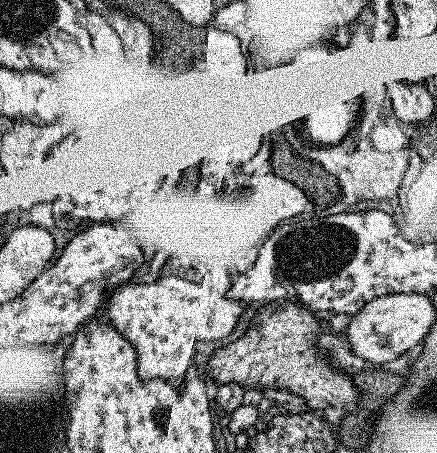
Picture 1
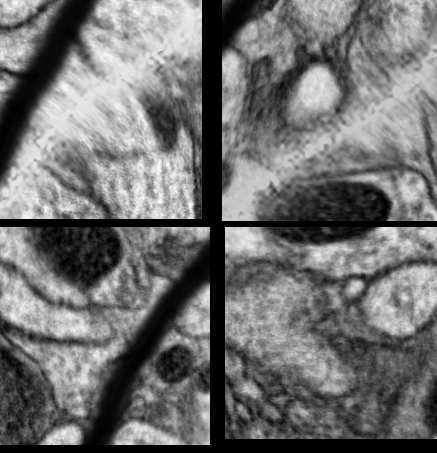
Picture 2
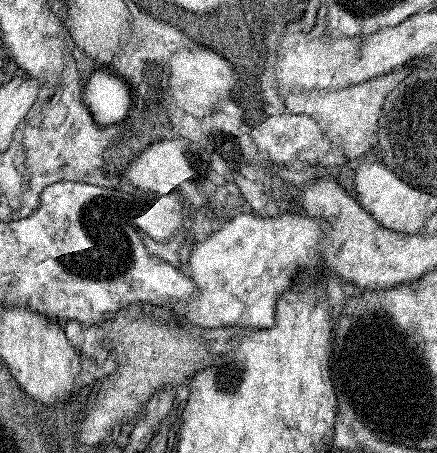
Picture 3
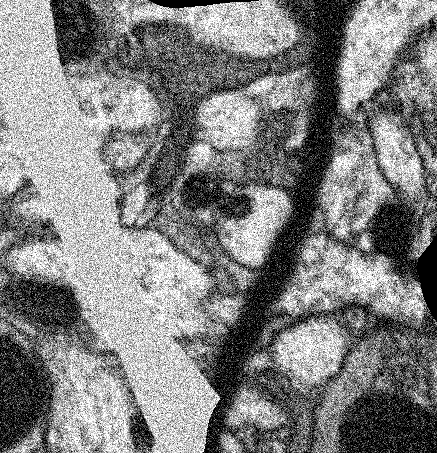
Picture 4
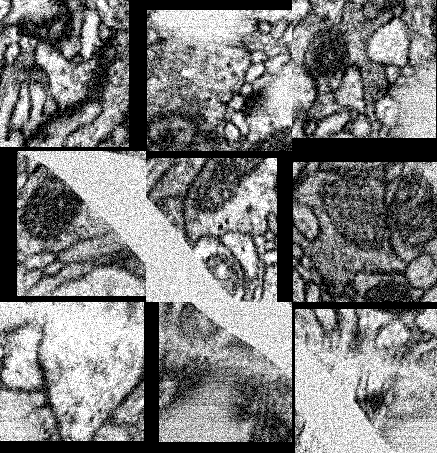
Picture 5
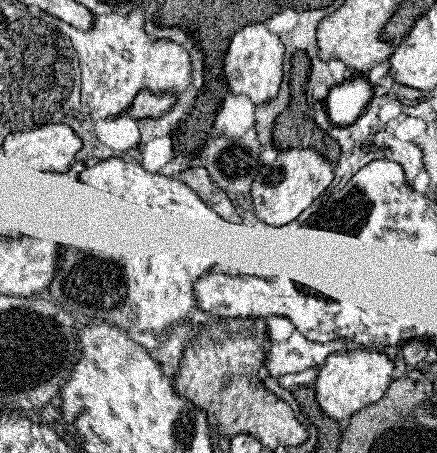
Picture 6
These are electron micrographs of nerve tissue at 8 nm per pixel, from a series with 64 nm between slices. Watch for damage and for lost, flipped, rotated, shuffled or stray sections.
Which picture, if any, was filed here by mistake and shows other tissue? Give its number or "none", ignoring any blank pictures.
5

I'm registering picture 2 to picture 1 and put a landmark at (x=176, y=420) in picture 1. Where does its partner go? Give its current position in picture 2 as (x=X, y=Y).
(x=166, y=164)

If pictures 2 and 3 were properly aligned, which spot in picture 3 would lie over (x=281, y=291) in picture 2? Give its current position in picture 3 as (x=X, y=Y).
(x=126, y=331)

